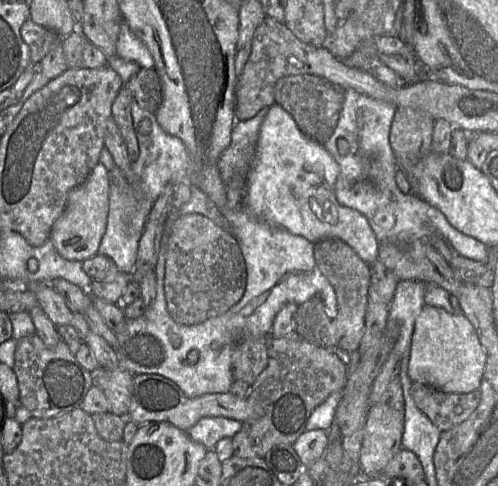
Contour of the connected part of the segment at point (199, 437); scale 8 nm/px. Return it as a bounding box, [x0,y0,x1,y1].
[187,417,243,450]

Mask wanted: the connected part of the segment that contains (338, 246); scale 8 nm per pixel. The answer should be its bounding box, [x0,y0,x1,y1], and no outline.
[296,238,371,353]

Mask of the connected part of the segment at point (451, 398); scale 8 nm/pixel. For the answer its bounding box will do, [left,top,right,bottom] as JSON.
[410,382,481,432]

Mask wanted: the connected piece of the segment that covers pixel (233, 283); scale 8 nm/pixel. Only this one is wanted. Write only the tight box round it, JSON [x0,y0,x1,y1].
[165,215,247,325]

